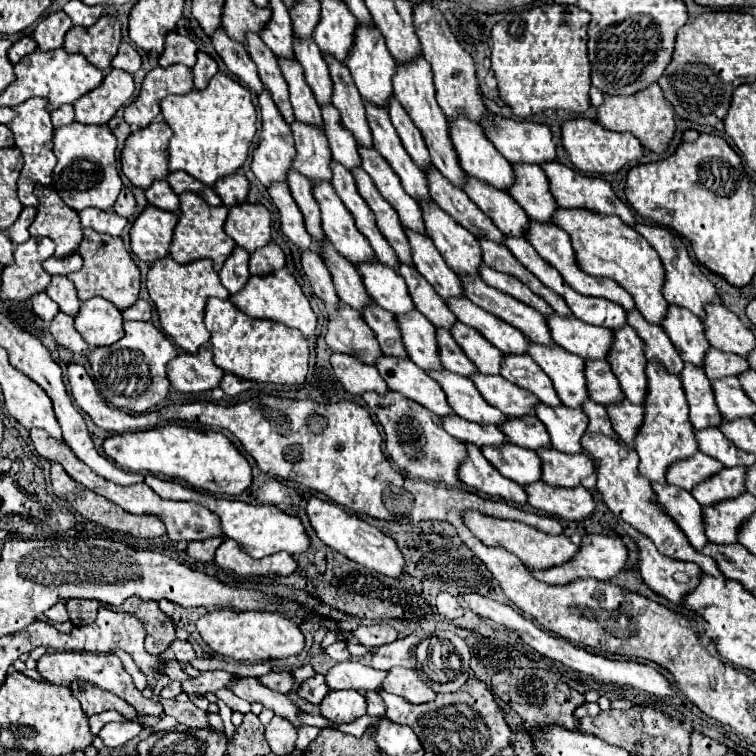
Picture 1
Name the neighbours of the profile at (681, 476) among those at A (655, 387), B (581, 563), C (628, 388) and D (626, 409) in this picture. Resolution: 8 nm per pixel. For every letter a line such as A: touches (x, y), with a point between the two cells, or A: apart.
A: touches (675, 462)
B: apart
C: apart
D: apart

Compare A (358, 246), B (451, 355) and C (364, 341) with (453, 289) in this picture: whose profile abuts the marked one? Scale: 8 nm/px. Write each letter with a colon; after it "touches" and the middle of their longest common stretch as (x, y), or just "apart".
A: apart
B: apart
C: apart

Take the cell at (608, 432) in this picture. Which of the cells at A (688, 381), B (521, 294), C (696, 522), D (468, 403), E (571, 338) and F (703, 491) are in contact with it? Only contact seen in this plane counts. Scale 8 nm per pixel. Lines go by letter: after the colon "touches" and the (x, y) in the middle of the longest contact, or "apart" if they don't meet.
A: apart
B: apart
C: touches (673, 519)
D: apart
E: apart
F: apart

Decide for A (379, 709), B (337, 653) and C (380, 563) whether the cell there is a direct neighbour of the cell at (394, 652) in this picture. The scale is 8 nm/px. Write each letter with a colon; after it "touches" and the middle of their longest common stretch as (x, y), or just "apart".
A: apart
B: apart
C: apart

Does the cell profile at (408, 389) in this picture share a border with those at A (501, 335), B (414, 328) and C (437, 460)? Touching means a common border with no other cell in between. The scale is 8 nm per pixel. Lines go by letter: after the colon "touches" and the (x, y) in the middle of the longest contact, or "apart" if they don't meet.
A: apart
B: touches (417, 365)
C: touches (417, 402)

